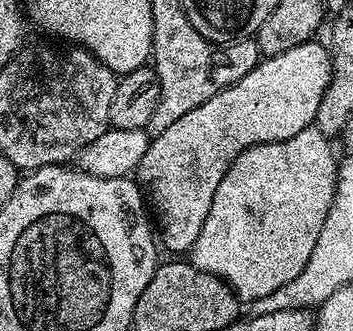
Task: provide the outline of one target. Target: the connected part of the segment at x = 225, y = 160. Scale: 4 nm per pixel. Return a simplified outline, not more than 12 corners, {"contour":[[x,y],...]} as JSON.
{"contour":[[316,42],[149,142],[134,178],[163,250],[191,252],[222,177],[315,124],[332,80]]}

